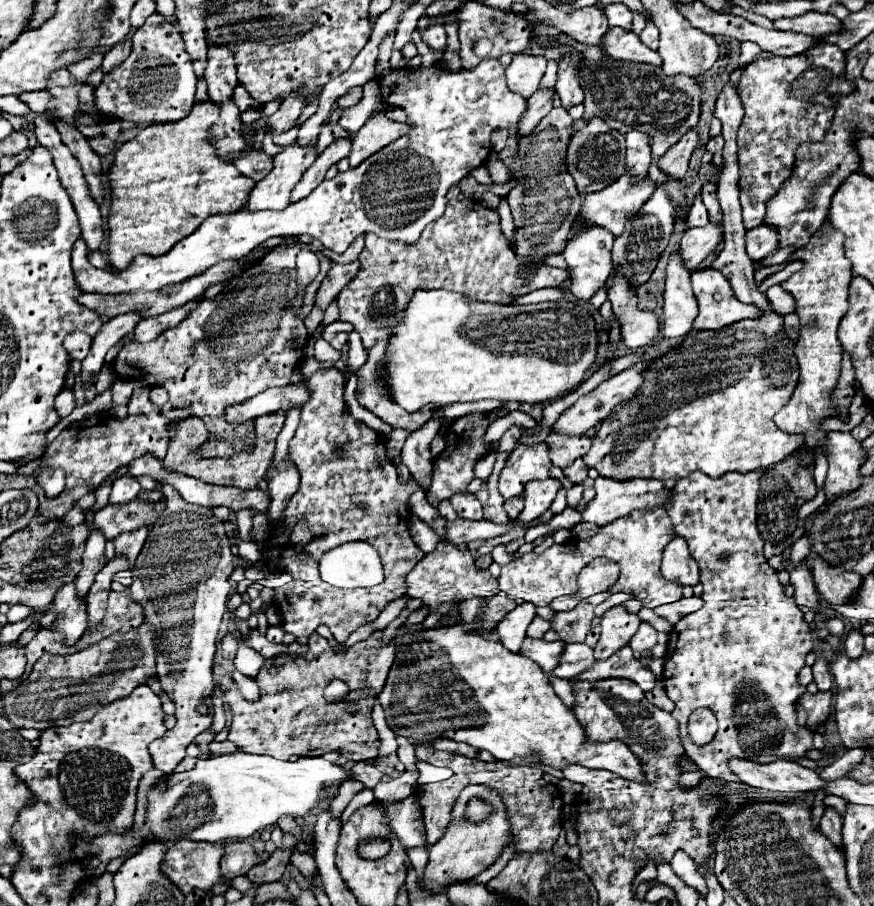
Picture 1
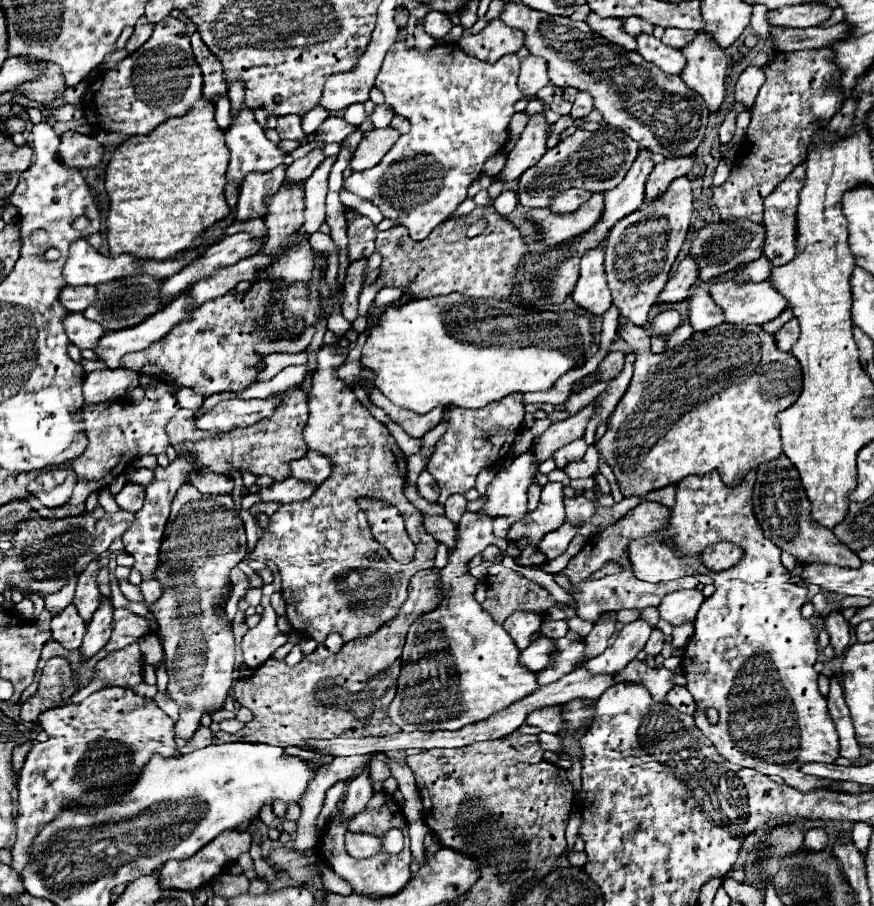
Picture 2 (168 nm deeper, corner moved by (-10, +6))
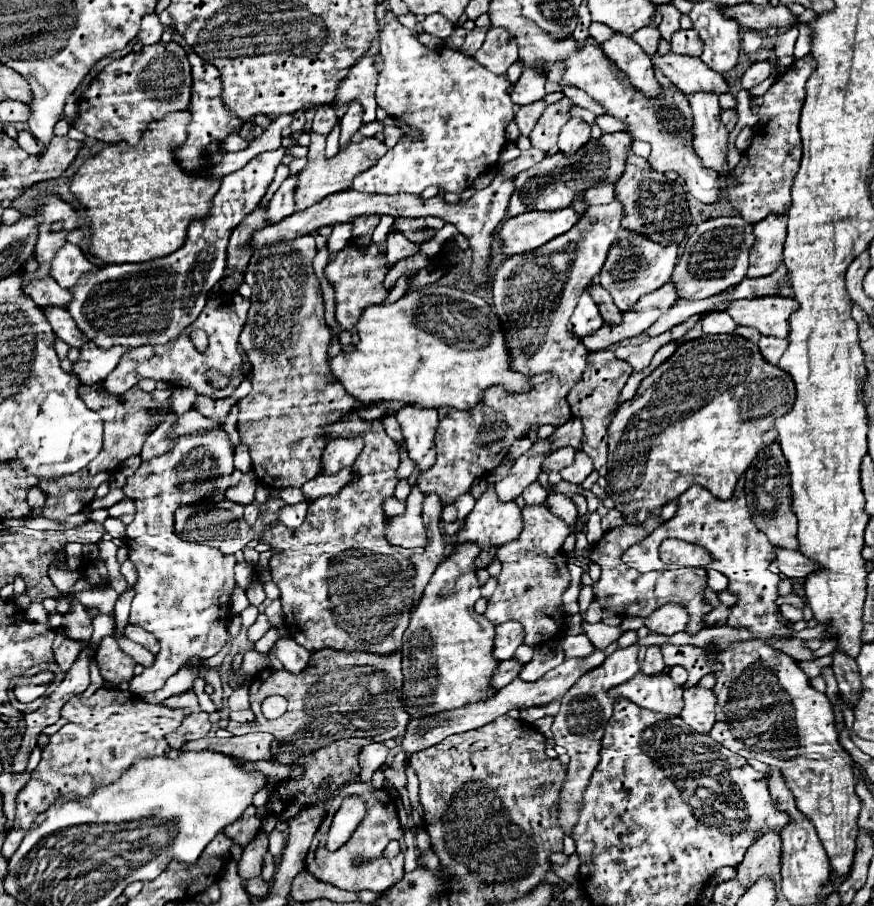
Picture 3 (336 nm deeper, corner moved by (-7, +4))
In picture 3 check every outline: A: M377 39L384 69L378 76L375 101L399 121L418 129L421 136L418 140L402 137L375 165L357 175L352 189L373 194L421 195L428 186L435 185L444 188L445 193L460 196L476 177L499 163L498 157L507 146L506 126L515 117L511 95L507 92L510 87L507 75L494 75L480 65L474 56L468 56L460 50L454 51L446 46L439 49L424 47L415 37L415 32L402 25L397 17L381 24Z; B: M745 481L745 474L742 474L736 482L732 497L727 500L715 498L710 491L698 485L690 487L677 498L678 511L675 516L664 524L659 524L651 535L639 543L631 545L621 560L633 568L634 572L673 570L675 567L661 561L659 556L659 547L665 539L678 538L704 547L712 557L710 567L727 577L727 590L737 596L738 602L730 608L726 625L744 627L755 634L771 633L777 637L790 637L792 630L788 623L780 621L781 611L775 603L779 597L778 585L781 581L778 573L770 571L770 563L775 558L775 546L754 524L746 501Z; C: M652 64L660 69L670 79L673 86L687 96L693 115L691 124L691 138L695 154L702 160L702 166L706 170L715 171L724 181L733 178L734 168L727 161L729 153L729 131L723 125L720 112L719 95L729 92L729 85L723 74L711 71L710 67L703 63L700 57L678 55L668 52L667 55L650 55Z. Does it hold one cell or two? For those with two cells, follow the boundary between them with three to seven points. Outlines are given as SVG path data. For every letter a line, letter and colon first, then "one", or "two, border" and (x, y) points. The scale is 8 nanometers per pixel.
A: one
B: one
C: two, border (687, 96), (699, 91), (715, 93), (718, 96)

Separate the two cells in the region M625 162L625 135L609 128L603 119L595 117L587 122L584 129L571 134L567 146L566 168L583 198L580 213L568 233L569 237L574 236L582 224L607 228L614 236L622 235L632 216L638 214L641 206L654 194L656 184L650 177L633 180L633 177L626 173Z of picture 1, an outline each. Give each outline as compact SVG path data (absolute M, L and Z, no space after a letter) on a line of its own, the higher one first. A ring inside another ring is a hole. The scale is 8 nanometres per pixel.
M595 117L581 131L574 131L567 146L566 168L572 175L579 194L602 191L626 173L626 137L609 128L603 119Z
M624 173L619 179L611 183L611 185L603 188L602 191L584 194L580 213L576 216L568 236L574 236L576 232L580 230L582 224L607 228L607 231L614 236L622 235L632 216L638 214L641 206L654 194L655 188L656 184L654 184L648 176L643 180L636 181L633 180L631 175Z

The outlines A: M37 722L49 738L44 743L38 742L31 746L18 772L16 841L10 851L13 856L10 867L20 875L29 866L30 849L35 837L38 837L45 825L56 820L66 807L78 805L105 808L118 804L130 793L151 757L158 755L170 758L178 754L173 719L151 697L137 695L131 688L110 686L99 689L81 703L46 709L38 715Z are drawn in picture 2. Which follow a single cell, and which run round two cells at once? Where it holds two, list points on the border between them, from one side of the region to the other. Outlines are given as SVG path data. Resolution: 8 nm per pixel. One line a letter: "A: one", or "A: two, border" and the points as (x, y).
A: one

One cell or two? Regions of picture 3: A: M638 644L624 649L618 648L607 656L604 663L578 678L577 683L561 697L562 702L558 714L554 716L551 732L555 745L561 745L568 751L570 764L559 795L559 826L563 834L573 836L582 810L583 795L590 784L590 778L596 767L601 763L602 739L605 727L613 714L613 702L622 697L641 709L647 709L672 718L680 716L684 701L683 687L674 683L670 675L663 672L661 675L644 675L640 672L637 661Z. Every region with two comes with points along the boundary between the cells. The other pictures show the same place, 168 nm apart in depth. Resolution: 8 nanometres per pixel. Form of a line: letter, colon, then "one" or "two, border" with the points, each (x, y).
A: two, border (638, 671), (628, 681), (615, 686), (608, 693), (614, 700)

